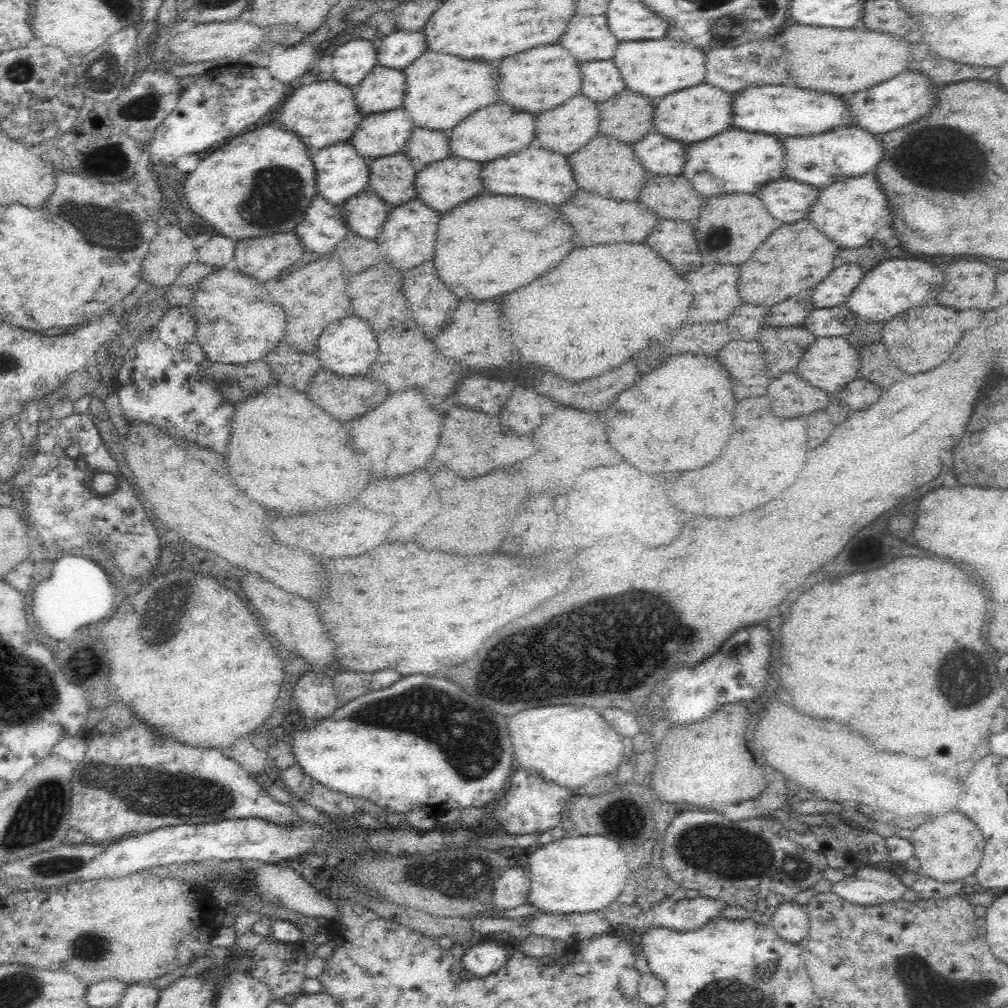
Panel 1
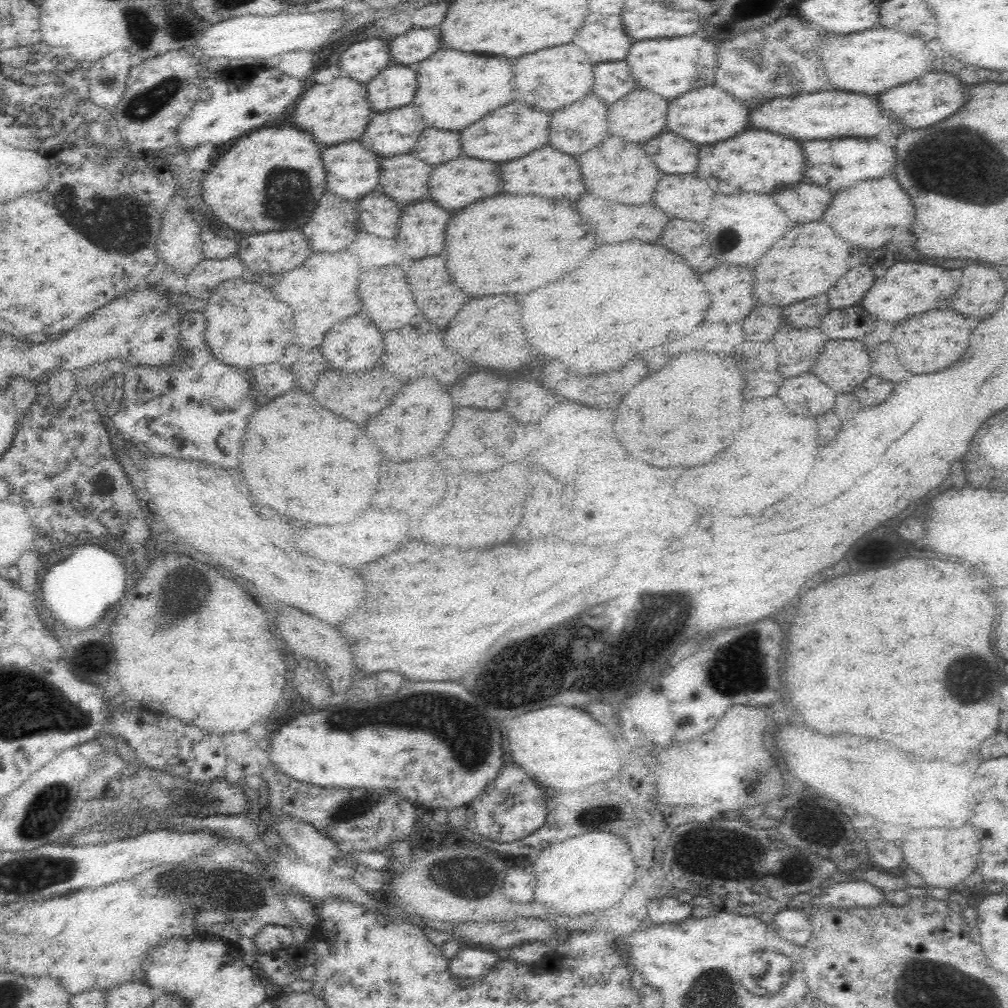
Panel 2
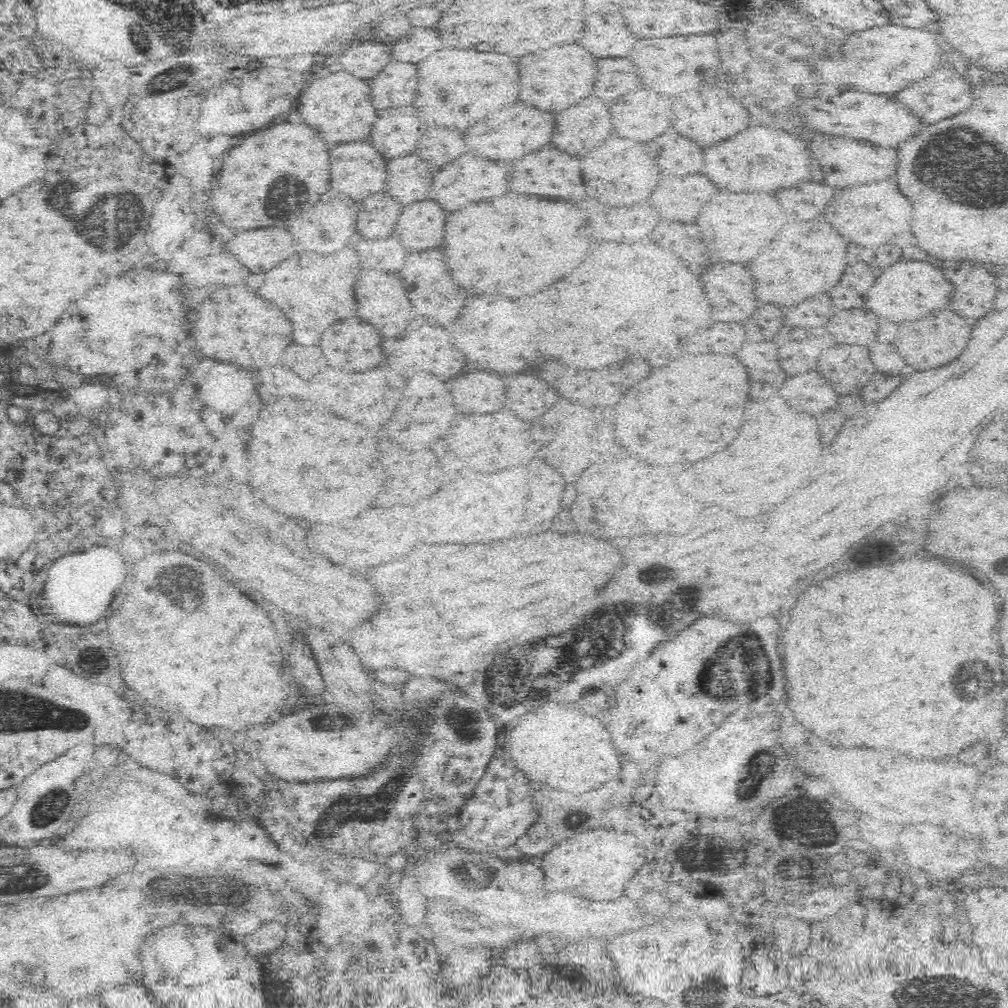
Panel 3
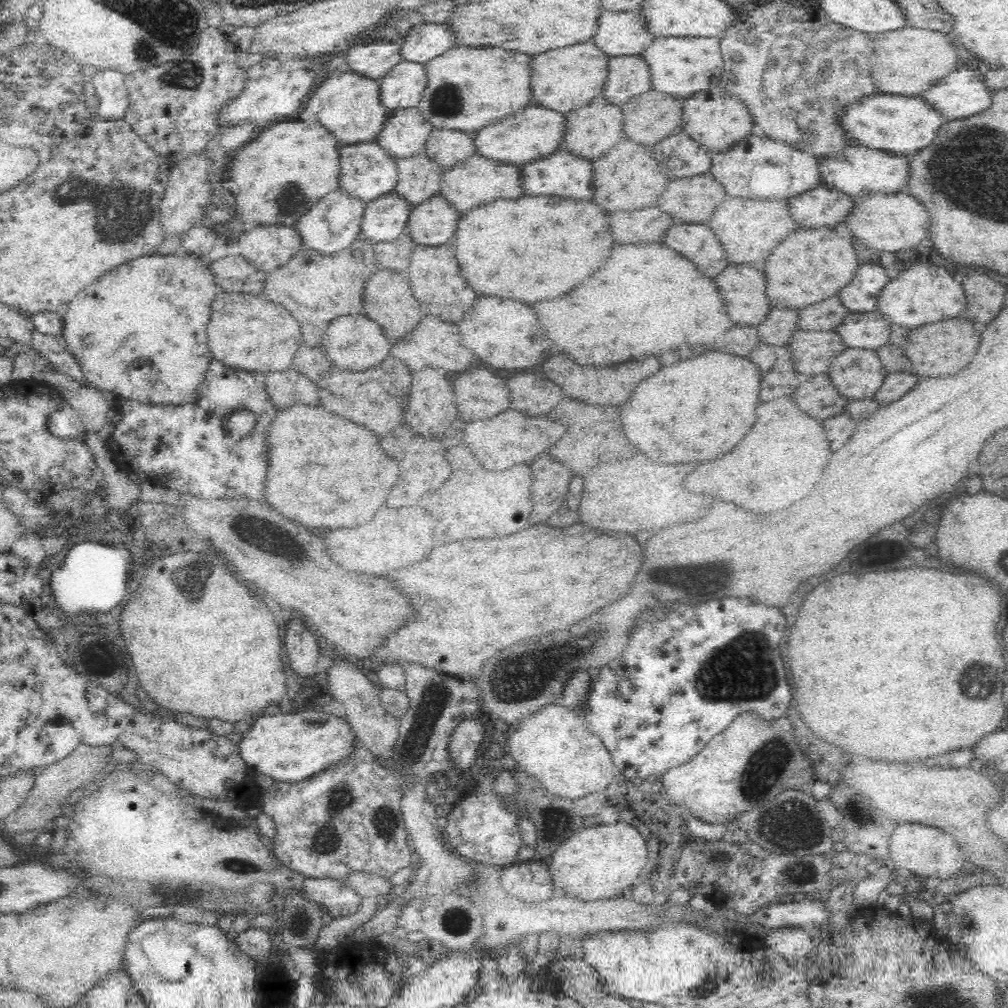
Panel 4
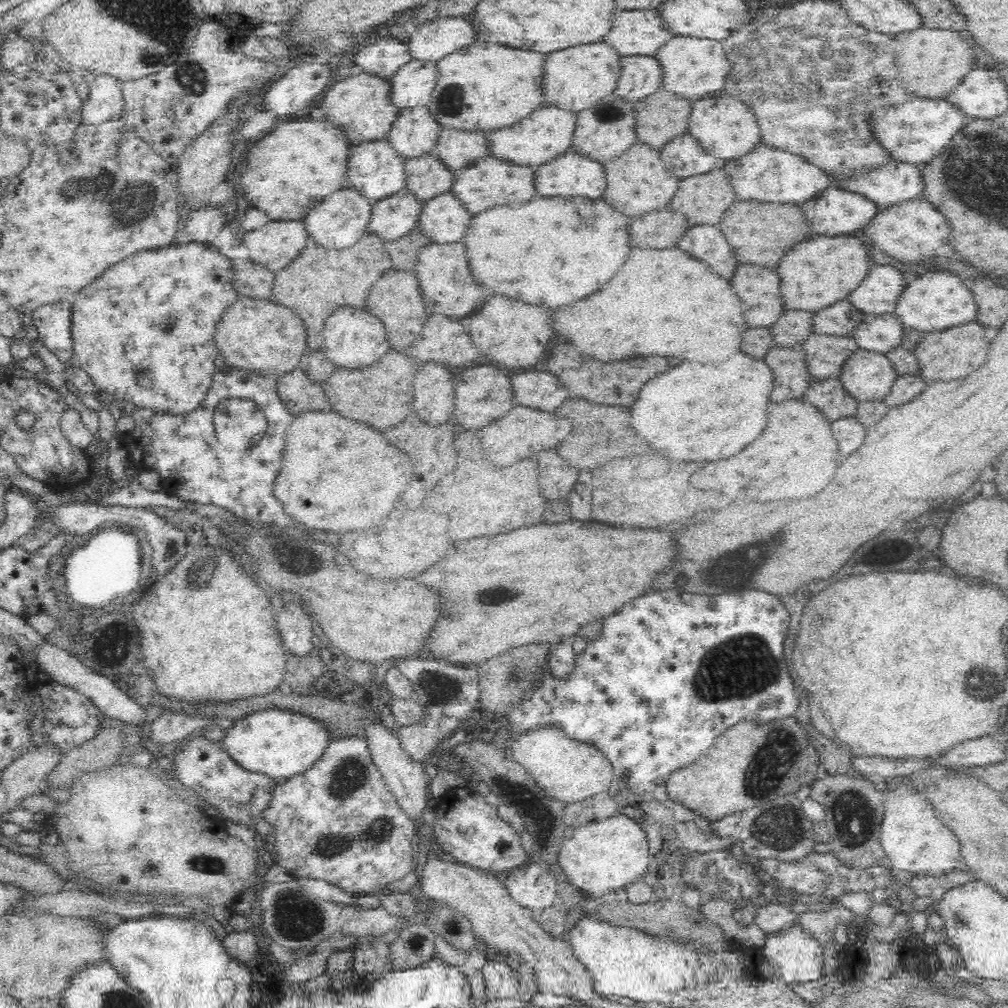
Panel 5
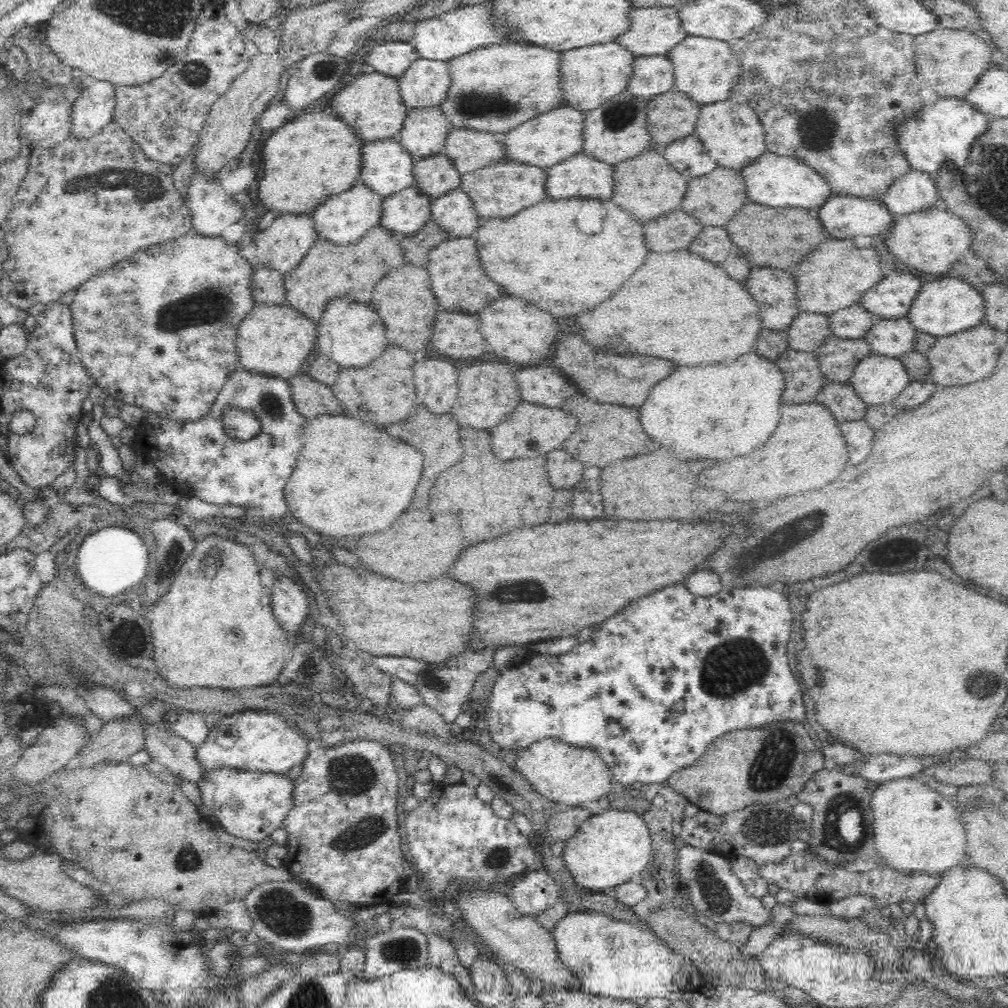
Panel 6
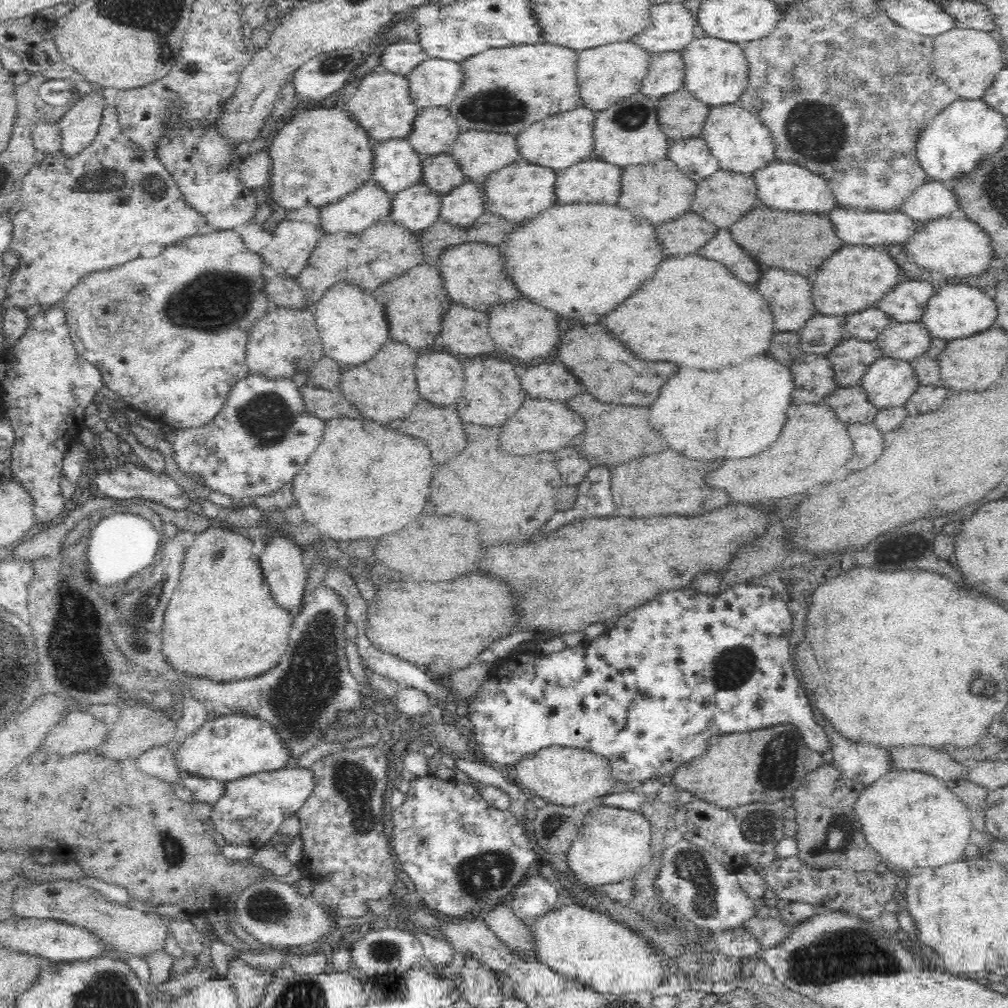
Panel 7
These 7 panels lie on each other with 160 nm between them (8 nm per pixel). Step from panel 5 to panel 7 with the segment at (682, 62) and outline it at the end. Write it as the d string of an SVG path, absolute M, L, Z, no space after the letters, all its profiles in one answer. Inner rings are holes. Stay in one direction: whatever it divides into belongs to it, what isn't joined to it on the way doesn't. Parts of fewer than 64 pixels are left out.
M713 37L696 38L681 50L683 66L683 86L694 98L710 107L732 104L738 100L746 88L749 66L743 55L741 44Z

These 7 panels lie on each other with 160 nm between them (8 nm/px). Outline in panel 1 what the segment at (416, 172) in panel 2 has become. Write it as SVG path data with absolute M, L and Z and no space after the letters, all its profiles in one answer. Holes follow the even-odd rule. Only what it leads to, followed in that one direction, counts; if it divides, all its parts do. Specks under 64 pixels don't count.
M403 152L394 156L374 158L370 166L369 182L374 192L389 206L398 206L416 198L414 178L416 169Z

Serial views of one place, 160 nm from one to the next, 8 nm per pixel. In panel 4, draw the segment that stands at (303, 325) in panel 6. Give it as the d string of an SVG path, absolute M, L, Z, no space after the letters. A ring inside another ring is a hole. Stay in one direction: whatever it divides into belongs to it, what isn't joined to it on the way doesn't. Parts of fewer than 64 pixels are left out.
M222 291L212 301L211 314L206 323L206 336L213 360L236 366L237 369L268 372L272 356L278 356L278 370L284 370L290 366L290 360L302 340L296 318L282 306L270 304L264 298L262 308L256 308L256 300L242 300L242 292Z

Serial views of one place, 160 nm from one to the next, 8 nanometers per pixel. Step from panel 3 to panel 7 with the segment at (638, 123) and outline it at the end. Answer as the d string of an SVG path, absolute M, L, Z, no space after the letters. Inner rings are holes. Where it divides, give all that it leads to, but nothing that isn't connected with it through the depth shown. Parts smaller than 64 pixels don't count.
M684 88L664 95L655 108L660 130L670 143L700 135L710 112L709 105L694 98Z

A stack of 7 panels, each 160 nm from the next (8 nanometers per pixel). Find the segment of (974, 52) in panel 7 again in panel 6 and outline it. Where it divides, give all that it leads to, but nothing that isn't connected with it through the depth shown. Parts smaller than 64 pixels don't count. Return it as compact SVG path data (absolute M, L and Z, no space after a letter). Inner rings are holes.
M940 30L926 32L914 36L914 64L916 74L928 82L928 86L938 96L954 96L962 98L970 90L970 84L986 70L986 62L990 60L988 46L970 32L960 30Z

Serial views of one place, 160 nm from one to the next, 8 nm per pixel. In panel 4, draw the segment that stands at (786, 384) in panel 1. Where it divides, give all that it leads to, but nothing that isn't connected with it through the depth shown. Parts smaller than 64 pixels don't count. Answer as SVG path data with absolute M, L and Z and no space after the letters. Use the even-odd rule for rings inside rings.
M827 373L809 376L796 388L792 398L802 412L822 420L840 414L848 399L832 386Z

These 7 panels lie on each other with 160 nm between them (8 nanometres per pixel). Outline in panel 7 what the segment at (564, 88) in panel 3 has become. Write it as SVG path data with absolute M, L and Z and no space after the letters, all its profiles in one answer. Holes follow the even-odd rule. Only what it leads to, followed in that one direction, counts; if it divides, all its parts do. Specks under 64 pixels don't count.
M630 41L598 45L578 52L575 60L575 78L577 79L579 102L592 112L607 110L619 100L638 93L642 79L647 73L649 53Z

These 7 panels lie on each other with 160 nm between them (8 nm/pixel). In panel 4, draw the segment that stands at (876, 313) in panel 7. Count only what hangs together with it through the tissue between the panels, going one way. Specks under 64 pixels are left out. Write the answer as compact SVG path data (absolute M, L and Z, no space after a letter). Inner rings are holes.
M838 295L806 306L798 312L798 328L808 331L834 331L850 312L843 307Z

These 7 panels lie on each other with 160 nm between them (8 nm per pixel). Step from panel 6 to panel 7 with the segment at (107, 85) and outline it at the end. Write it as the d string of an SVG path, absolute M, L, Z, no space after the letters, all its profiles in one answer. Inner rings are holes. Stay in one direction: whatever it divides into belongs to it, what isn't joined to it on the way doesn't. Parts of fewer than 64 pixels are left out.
M98 87L81 96L70 108L66 109L59 124L62 128L61 148L66 155L74 156L86 148L98 134L108 108L108 98Z

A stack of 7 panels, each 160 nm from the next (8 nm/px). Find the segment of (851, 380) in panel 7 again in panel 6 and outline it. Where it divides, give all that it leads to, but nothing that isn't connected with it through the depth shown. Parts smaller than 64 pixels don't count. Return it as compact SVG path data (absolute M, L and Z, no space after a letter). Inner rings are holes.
M830 334L814 352L825 381L848 383L855 364L869 355L871 348L864 337L840 339Z

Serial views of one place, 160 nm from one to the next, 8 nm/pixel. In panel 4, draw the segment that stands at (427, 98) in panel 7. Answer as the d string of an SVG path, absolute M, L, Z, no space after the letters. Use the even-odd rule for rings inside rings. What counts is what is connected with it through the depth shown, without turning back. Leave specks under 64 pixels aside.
M404 60L395 64L381 80L380 104L389 112L416 107L427 85L425 66Z

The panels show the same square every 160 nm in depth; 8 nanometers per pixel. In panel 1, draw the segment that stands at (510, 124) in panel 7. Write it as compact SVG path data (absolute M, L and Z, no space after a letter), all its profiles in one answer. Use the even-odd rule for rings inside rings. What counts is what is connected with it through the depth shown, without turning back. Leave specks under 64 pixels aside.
M426 52L404 72L406 72L404 110L406 116L412 118L416 128L430 130L454 128L458 122L462 122L478 108L490 106L498 100L494 88L496 66L488 62L470 62L450 54Z

